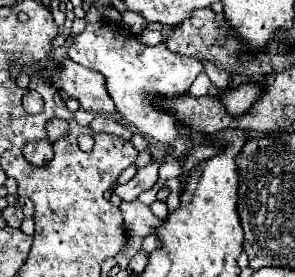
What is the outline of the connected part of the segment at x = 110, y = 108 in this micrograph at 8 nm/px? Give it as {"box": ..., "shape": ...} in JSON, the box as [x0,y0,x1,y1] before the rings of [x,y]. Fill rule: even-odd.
{"box":[44,59,116,115],"shape":[[[70,59],[60,61],[60,65],[62,69],[52,67],[44,73],[54,79],[58,89],[76,97],[84,111],[110,113],[110,115],[116,113],[114,101],[110,99],[108,89],[106,89],[106,79],[100,73],[90,71]]]}

